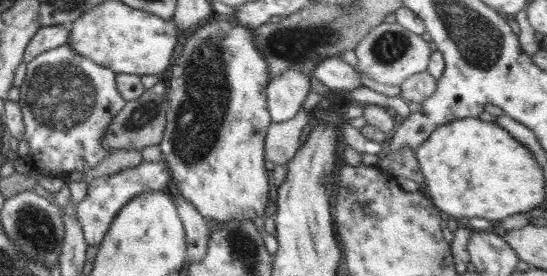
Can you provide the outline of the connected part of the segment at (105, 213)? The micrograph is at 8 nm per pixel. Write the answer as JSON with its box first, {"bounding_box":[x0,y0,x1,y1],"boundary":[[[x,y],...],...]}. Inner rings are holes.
{"bounding_box":[75,161,172,246],"boundary":[[[164,161],[141,162],[138,166],[121,170],[107,177],[89,179],[87,194],[75,205],[75,216],[81,224],[81,231],[88,246],[99,246],[103,241],[111,221],[115,220],[117,211],[133,197],[149,191],[169,191],[172,182],[170,170]]]}

